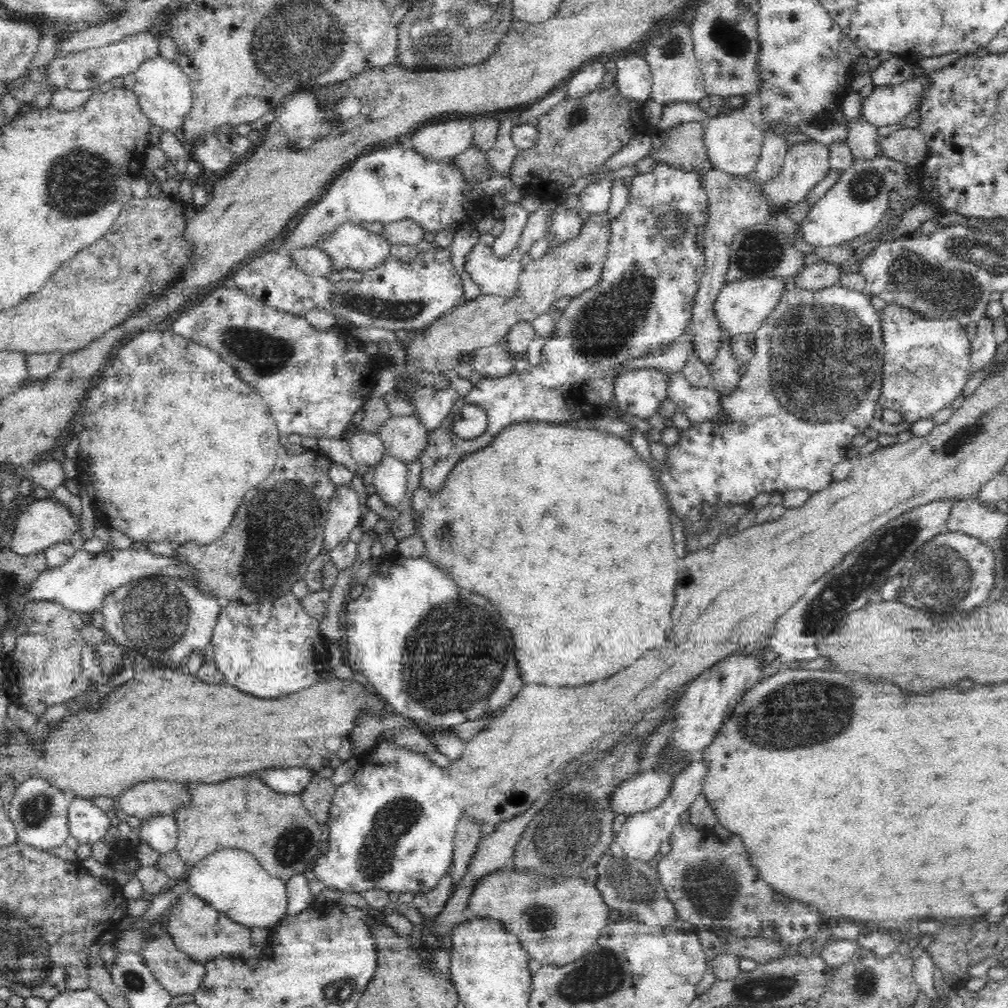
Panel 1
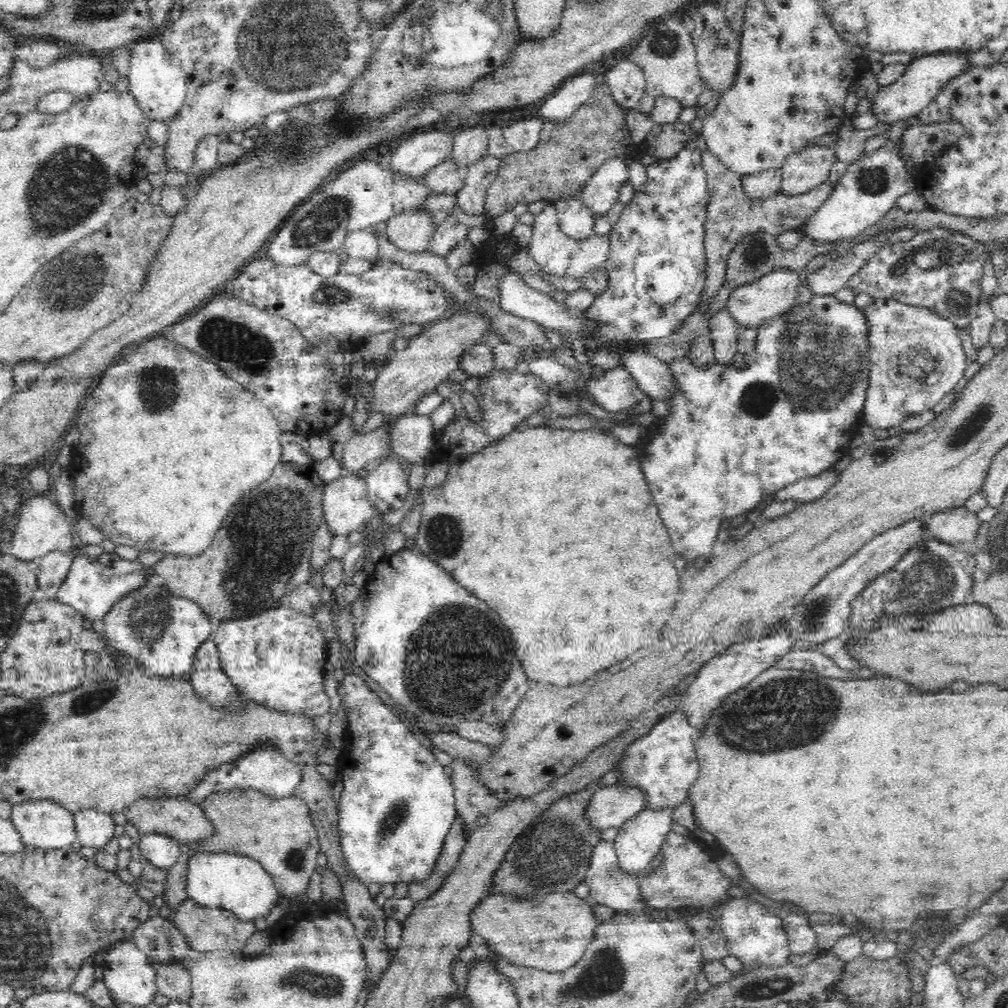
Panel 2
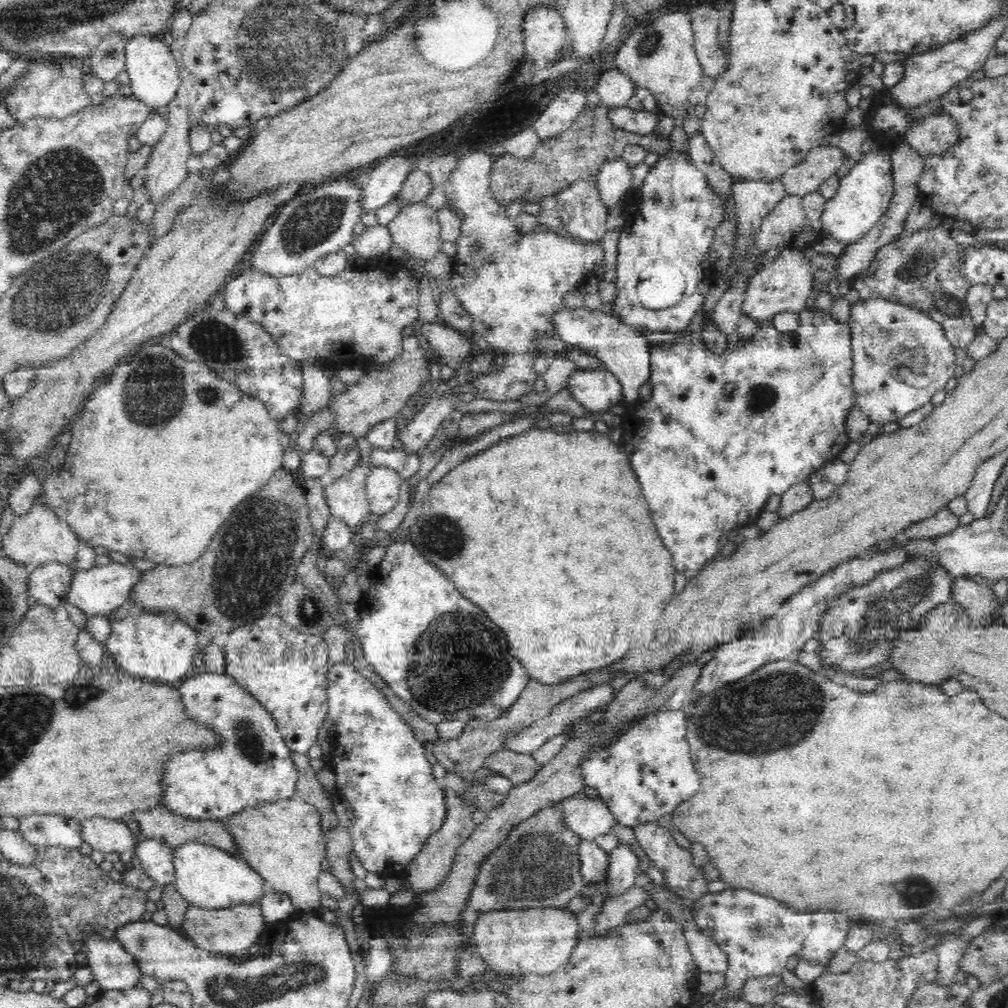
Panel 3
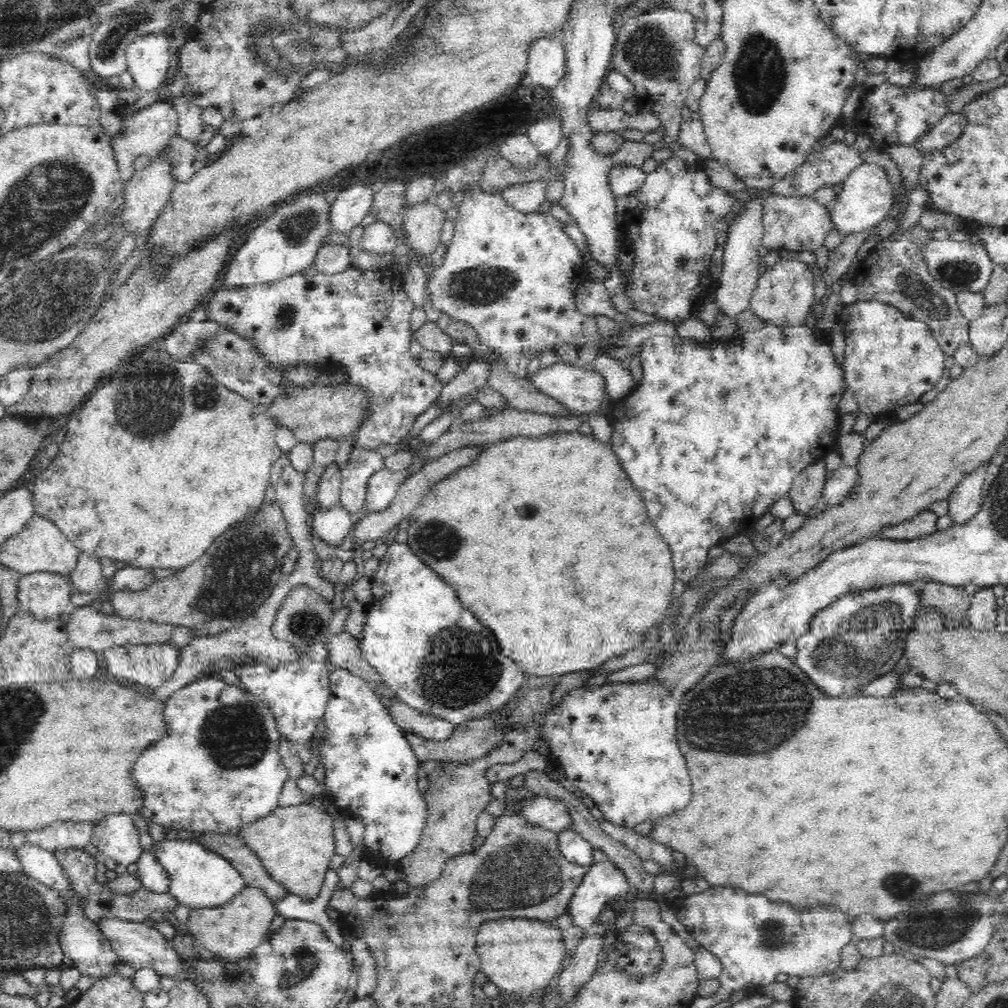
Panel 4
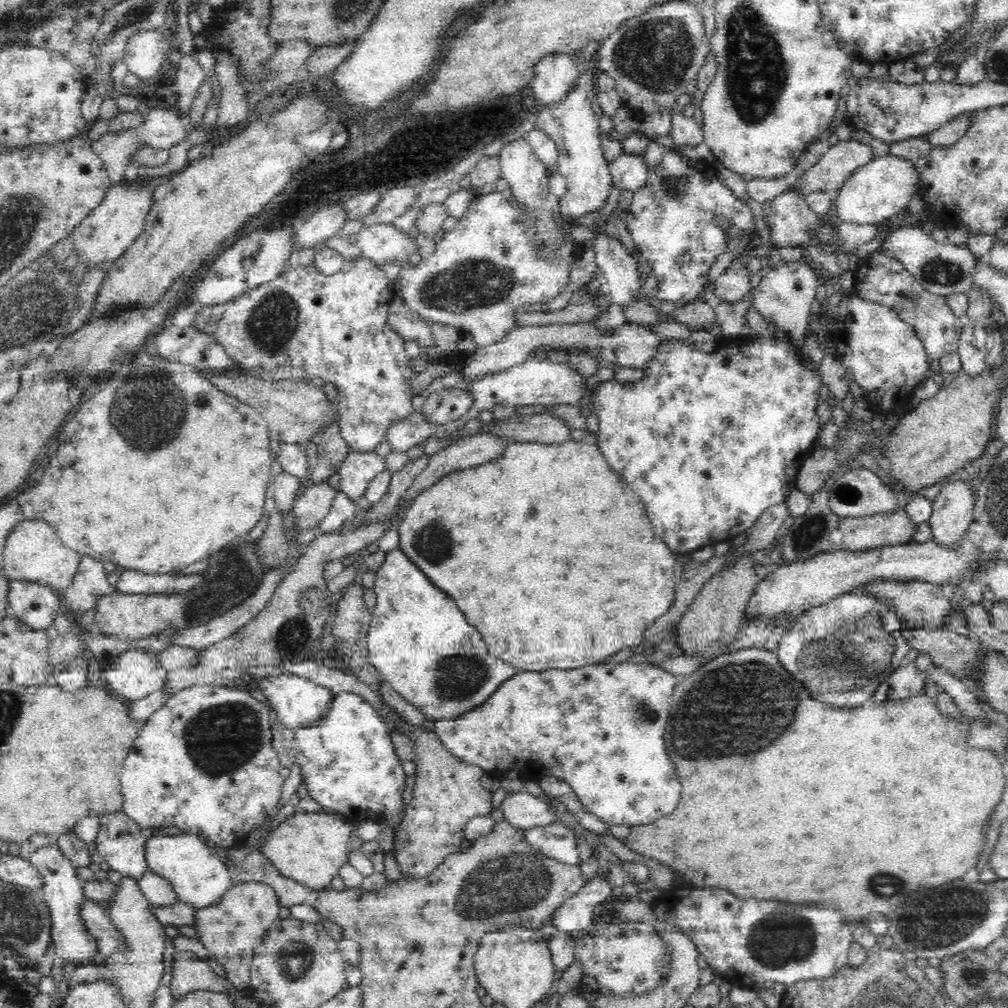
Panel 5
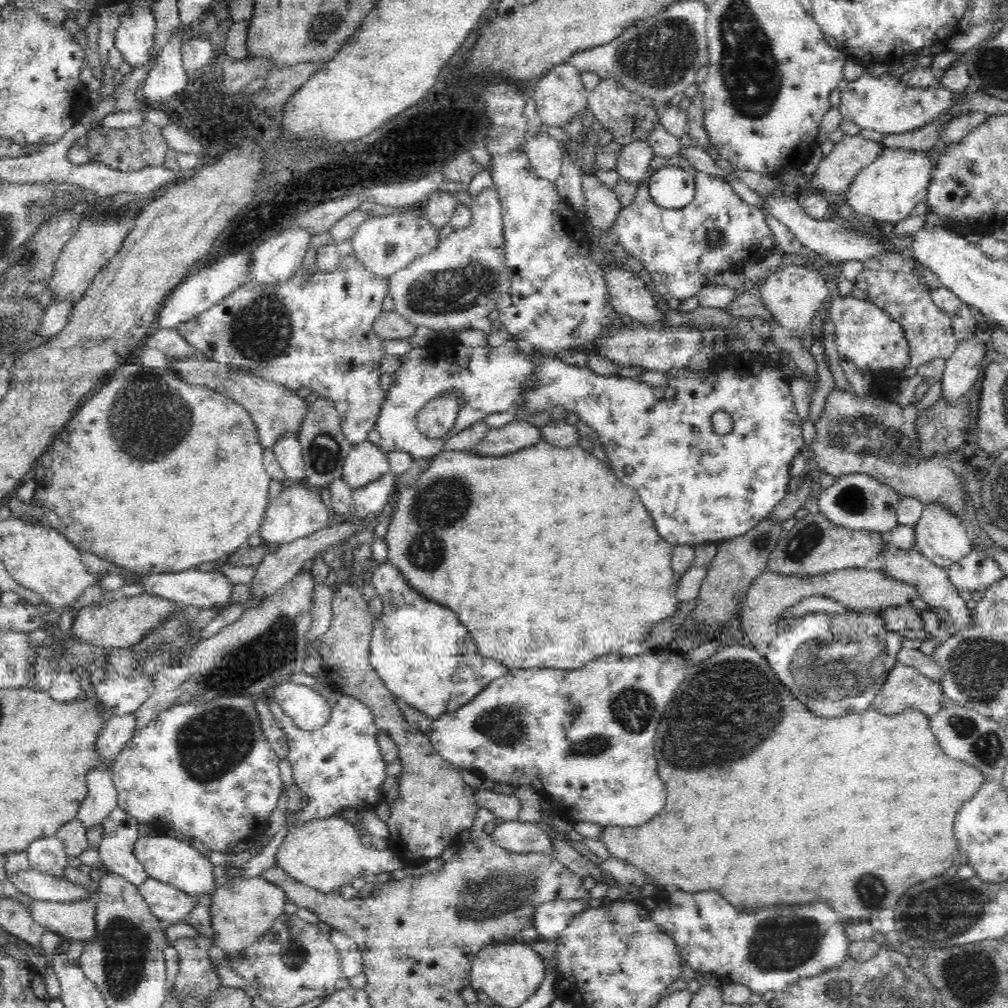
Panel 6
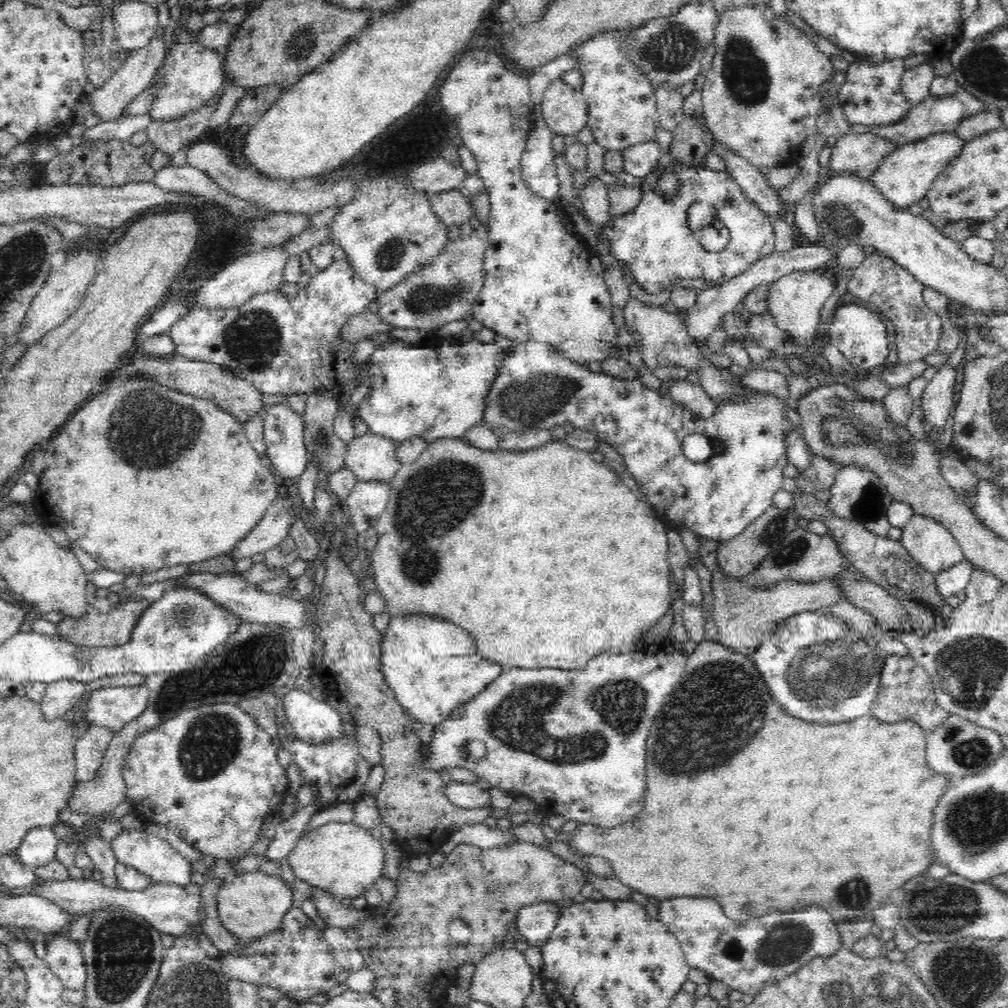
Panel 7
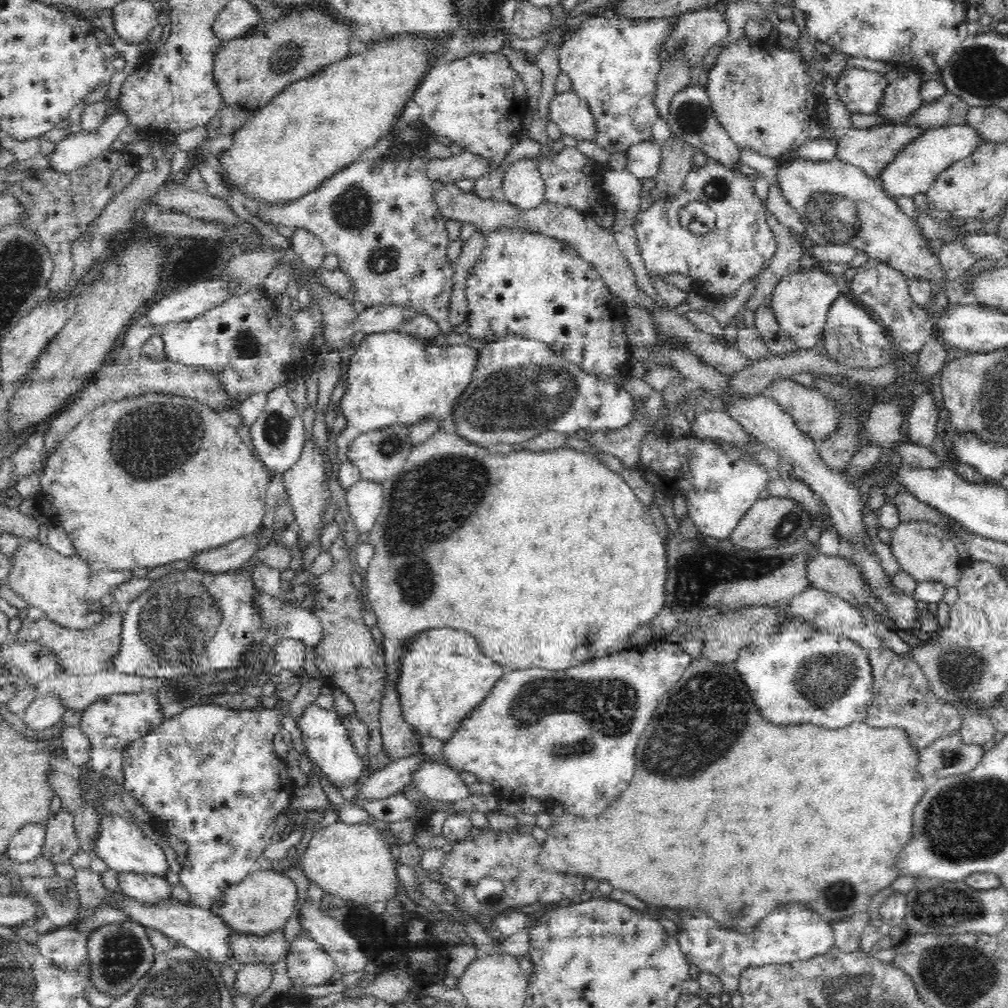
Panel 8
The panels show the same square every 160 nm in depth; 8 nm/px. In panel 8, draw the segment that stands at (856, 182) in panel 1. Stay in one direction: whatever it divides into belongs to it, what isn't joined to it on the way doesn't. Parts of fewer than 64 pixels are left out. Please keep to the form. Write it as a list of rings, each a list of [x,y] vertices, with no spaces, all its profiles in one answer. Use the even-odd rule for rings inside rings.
[[[965,123],[925,130],[898,152],[894,160],[883,168],[879,177],[890,196],[902,198],[902,196],[913,197],[920,192],[926,193],[938,178],[938,174],[958,160],[970,156],[970,153],[974,152],[974,149],[982,142],[976,131]]]

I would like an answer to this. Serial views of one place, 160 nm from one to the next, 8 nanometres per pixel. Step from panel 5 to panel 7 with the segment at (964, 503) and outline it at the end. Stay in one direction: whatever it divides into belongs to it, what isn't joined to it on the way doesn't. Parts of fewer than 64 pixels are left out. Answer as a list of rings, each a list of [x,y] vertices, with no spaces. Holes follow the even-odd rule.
[[[915,514],[902,531],[900,542],[927,571],[939,573],[965,559],[960,543],[934,517]]]

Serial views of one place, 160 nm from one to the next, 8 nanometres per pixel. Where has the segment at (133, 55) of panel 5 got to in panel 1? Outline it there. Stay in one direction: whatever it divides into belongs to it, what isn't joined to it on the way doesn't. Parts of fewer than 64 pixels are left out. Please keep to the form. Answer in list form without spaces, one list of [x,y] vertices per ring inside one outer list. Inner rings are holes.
[[[160,56],[154,60],[142,62],[135,72],[135,85],[132,89],[138,97],[142,112],[154,126],[158,126],[163,132],[182,135],[184,120],[190,112],[193,96],[187,74],[177,61],[166,60]]]

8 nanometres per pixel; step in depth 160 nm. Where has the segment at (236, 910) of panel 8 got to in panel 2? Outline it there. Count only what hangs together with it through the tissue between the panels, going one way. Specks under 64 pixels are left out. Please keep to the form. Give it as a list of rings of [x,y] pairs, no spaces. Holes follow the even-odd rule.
[[[188,898],[175,908],[173,923],[185,937],[187,946],[196,952],[238,953],[246,946],[248,938],[257,931],[252,920],[240,920],[231,911],[208,908]]]

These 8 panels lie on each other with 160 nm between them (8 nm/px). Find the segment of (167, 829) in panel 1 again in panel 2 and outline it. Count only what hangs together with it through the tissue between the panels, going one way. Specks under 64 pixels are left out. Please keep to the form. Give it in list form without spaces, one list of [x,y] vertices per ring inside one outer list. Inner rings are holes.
[[[146,833],[139,842],[139,852],[159,868],[172,868],[181,852],[181,842],[166,833]]]

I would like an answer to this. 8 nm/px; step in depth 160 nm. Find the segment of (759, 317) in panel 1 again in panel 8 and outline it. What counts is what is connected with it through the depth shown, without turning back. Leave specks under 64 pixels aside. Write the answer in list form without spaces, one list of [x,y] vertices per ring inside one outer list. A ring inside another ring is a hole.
[[[813,267],[795,274],[784,276],[776,289],[773,291],[771,307],[776,316],[778,325],[793,340],[793,344],[800,348],[818,348],[821,345],[823,331],[827,322],[830,307],[842,294],[836,280],[836,273],[826,269],[825,272],[819,267]]]

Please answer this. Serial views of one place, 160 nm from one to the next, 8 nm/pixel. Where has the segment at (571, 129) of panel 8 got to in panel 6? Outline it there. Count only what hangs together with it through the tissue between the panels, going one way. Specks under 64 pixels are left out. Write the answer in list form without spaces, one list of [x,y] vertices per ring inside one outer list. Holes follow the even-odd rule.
[[[572,63],[553,64],[537,80],[534,88],[534,102],[542,122],[548,126],[566,126],[576,120],[587,104],[588,90],[582,81],[581,70]]]

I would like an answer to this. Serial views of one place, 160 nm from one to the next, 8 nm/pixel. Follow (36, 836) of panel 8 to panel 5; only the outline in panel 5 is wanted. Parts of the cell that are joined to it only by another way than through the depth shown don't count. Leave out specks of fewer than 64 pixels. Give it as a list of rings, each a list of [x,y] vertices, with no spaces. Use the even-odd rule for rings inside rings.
[[[57,844],[46,848],[38,848],[29,856],[32,867],[42,876],[40,893],[51,910],[53,949],[56,956],[63,958],[66,963],[80,965],[81,962],[94,962],[100,954],[98,939],[90,933],[82,918],[82,908],[88,898],[84,894],[82,880],[75,872],[74,864],[68,860]]]

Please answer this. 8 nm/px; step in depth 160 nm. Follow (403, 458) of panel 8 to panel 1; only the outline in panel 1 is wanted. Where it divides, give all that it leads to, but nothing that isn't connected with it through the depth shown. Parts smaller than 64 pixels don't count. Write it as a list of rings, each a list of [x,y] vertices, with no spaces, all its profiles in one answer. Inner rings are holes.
[[[337,486],[328,504],[322,551],[329,555],[338,544],[349,540],[352,530],[361,524],[362,515],[357,492],[350,486]]]

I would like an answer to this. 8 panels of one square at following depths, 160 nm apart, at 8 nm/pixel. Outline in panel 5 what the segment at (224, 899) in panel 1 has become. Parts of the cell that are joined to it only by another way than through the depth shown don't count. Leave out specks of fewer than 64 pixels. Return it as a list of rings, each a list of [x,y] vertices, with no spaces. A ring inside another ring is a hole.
[[[198,833],[152,835],[146,842],[145,855],[147,869],[166,878],[172,884],[177,900],[191,904],[195,910],[218,902],[235,885],[219,851]]]

